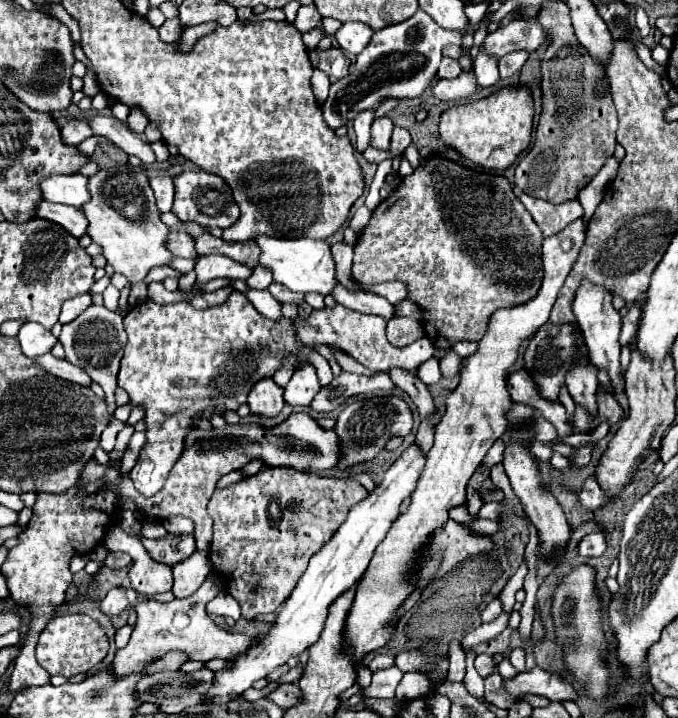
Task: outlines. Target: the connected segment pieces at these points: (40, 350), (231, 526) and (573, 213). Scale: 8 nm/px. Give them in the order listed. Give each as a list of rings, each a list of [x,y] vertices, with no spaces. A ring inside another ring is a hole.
[[[28,322],[20,328],[18,332],[18,342],[22,346],[22,352],[30,358],[36,358],[36,356],[42,356],[42,354],[48,354],[54,344],[58,342],[50,330],[46,330],[42,324],[36,324],[36,322]]]
[[[264,468],[238,484],[216,490],[208,502],[208,514],[214,520],[214,540],[208,558],[212,562],[212,574],[226,580],[226,592],[240,604],[242,618],[254,620],[258,614],[276,612],[298,584],[312,554],[332,538],[350,508],[366,498],[366,494],[366,488],[356,480],[298,474],[298,470],[286,468]]]
[[[516,190],[516,196],[524,204],[524,208],[532,214],[532,218],[536,220],[536,224],[540,226],[546,238],[562,232],[574,218],[580,218],[584,214],[578,200],[572,200],[566,204],[550,204],[546,200],[532,198],[522,190]]]

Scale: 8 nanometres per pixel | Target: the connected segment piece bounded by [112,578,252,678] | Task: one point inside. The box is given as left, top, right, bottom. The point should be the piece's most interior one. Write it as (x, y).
(183, 625)

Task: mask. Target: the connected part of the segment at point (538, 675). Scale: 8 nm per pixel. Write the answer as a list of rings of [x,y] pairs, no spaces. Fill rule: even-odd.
[[[538,666],[530,672],[520,672],[514,680],[504,682],[504,686],[516,698],[520,698],[522,694],[538,694],[552,702],[566,702],[566,700],[576,702],[578,700],[578,692],[572,688],[570,682]]]

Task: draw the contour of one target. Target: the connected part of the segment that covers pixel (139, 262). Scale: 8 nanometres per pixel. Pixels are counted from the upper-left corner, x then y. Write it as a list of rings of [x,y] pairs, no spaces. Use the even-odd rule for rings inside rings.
[[[114,166],[112,170],[102,168],[88,178],[88,190],[90,202],[80,208],[90,222],[86,234],[94,244],[102,246],[104,258],[116,272],[124,274],[130,284],[136,284],[146,278],[150,268],[170,264],[174,256],[164,244],[170,230],[158,218],[154,194],[142,170],[120,166]]]

